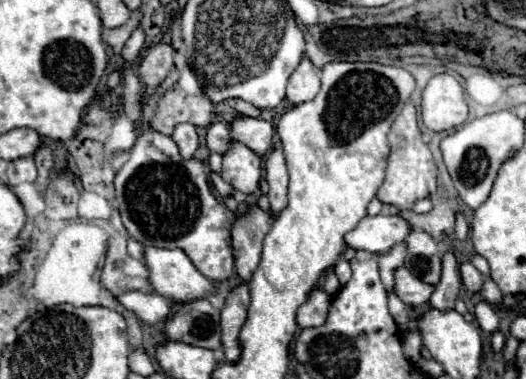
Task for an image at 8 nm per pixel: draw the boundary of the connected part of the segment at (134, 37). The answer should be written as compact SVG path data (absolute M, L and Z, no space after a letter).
M141 26L131 34L127 40L121 56L123 56L123 108L127 118L133 122L135 128L135 146L131 148L129 160L115 176L115 190L117 190L117 208L121 212L121 220L131 238L141 242L143 246L157 246L157 248L181 248L191 258L197 270L213 280L229 280L235 264L231 252L231 222L229 212L223 202L219 202L209 190L209 168L195 158L183 160L177 144L161 134L155 132L151 126L141 124L143 114L143 96L145 84L139 76L139 66L135 64L141 48L143 48L145 34Z

